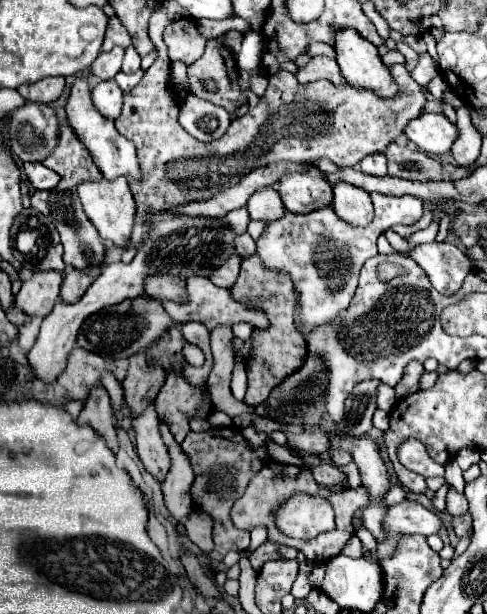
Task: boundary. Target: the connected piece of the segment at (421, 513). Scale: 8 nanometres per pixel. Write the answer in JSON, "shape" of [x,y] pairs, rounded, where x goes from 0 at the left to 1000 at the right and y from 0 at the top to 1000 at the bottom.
{"shape":[[[830,814],[821,821],[809,821],[797,827],[793,863],[801,866],[797,886],[776,886],[776,909],[793,909],[809,899],[809,873],[830,866],[830,870],[899,870],[908,860],[908,847],[895,840],[895,834],[871,827],[867,821],[850,814]]]}

